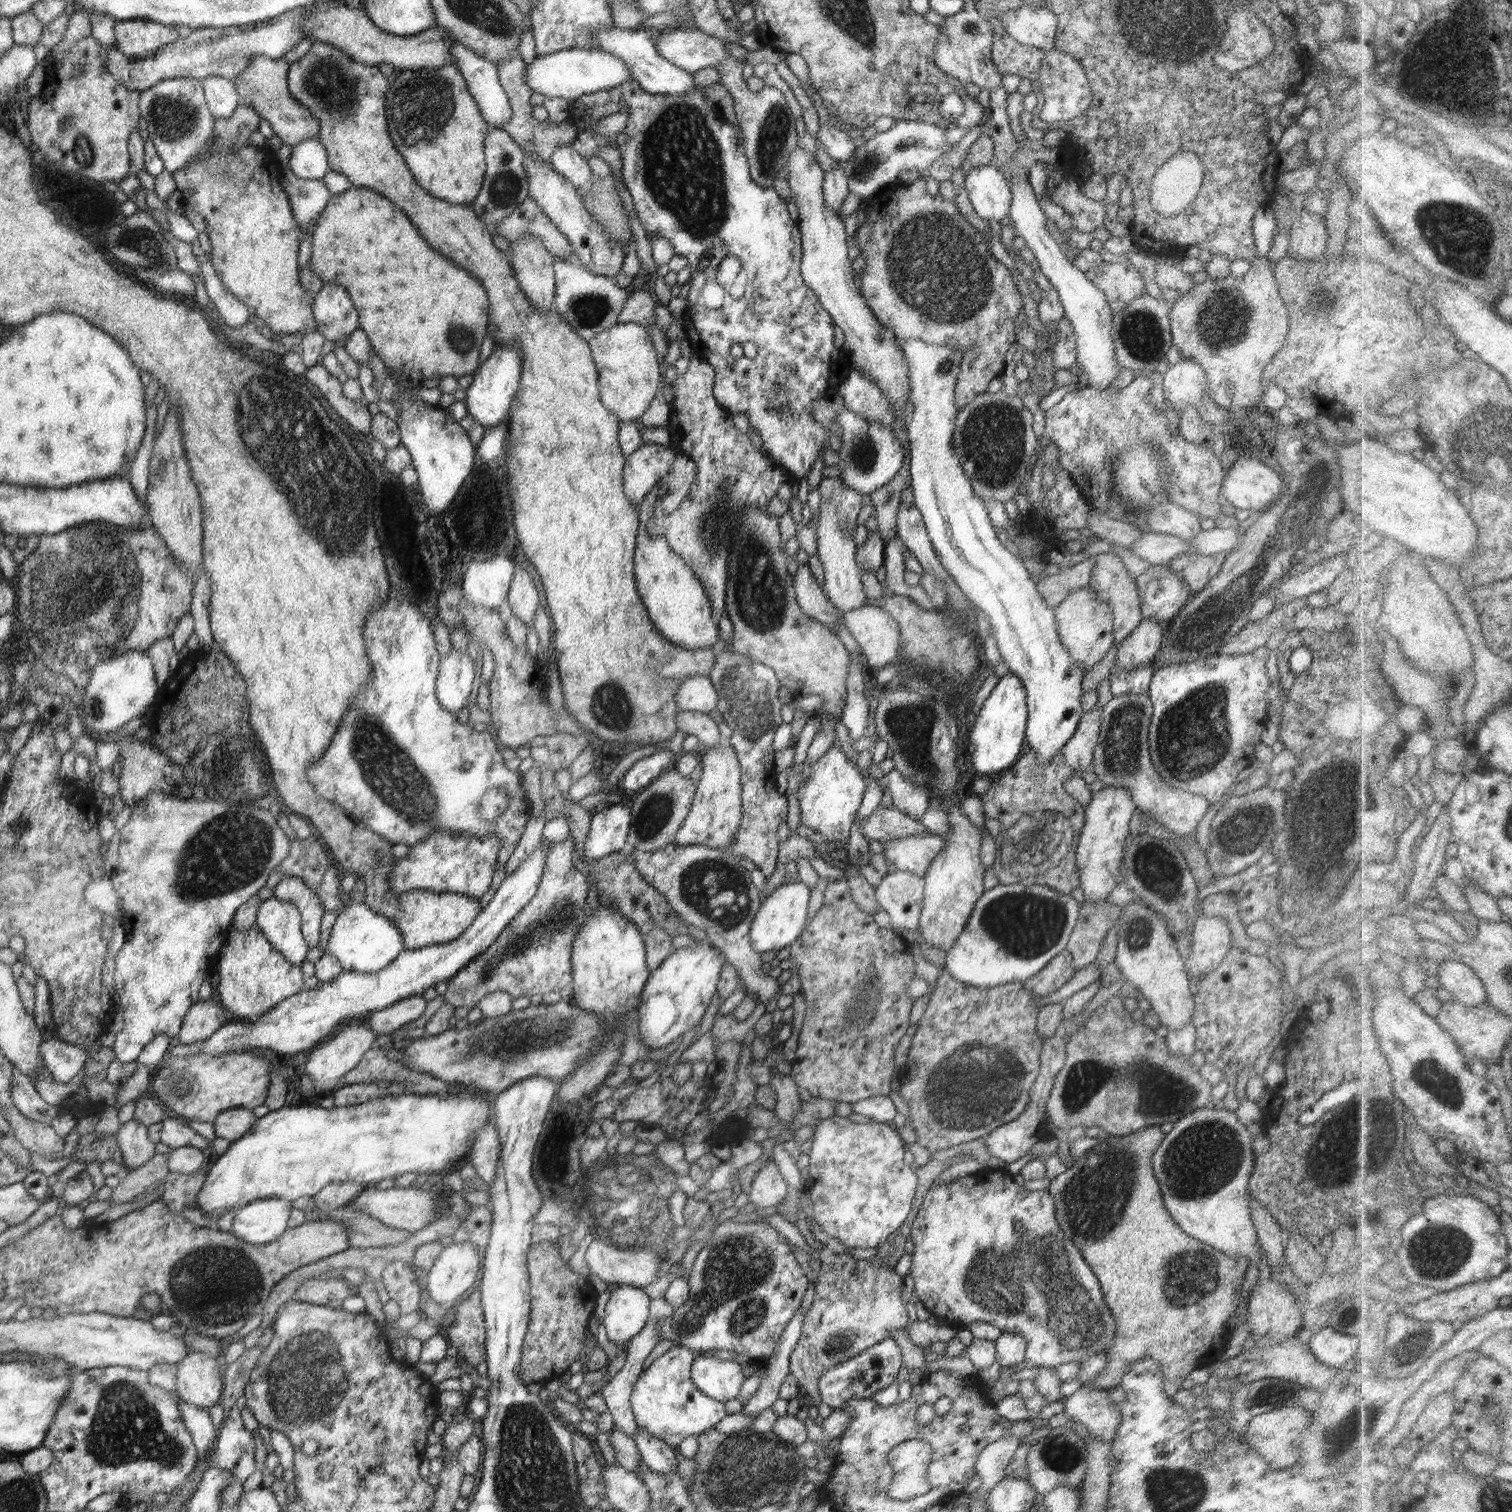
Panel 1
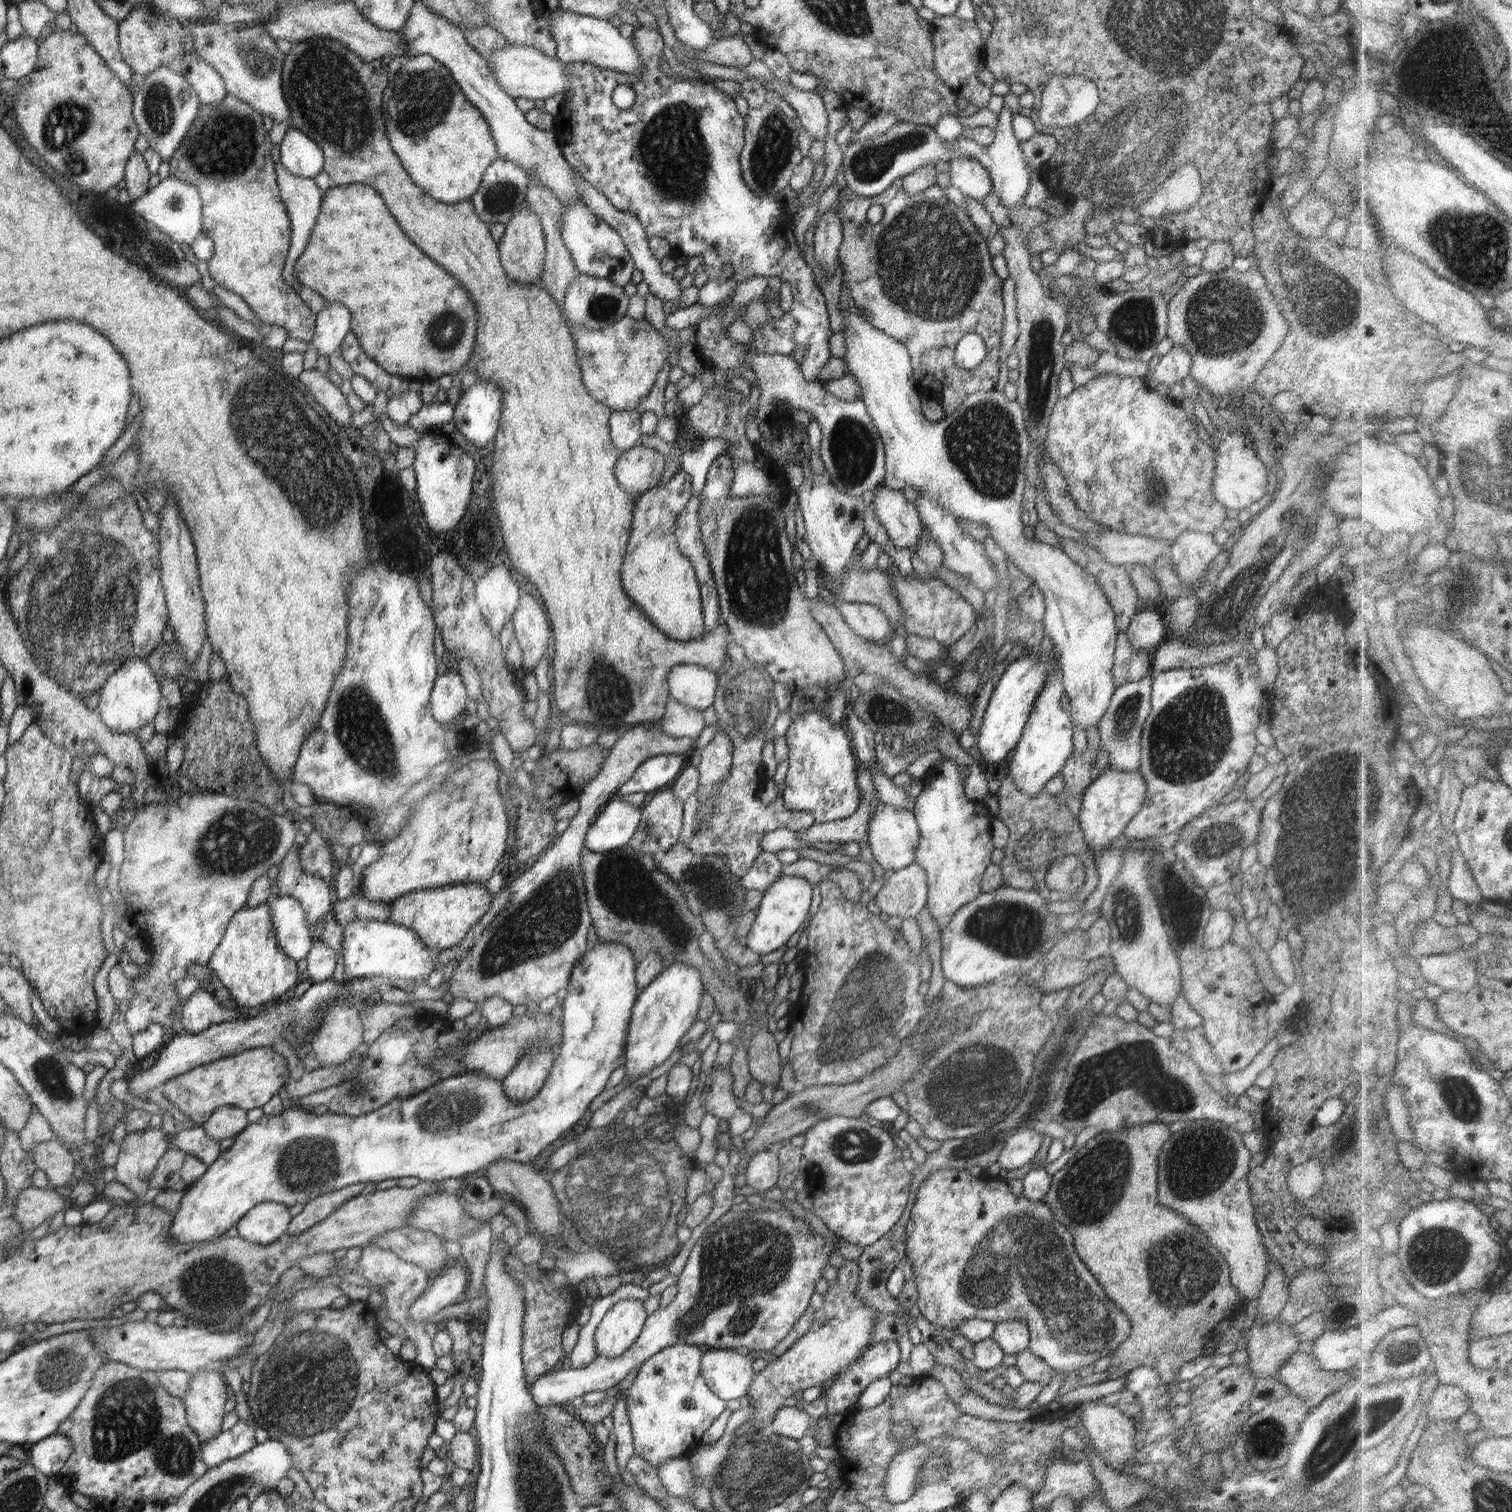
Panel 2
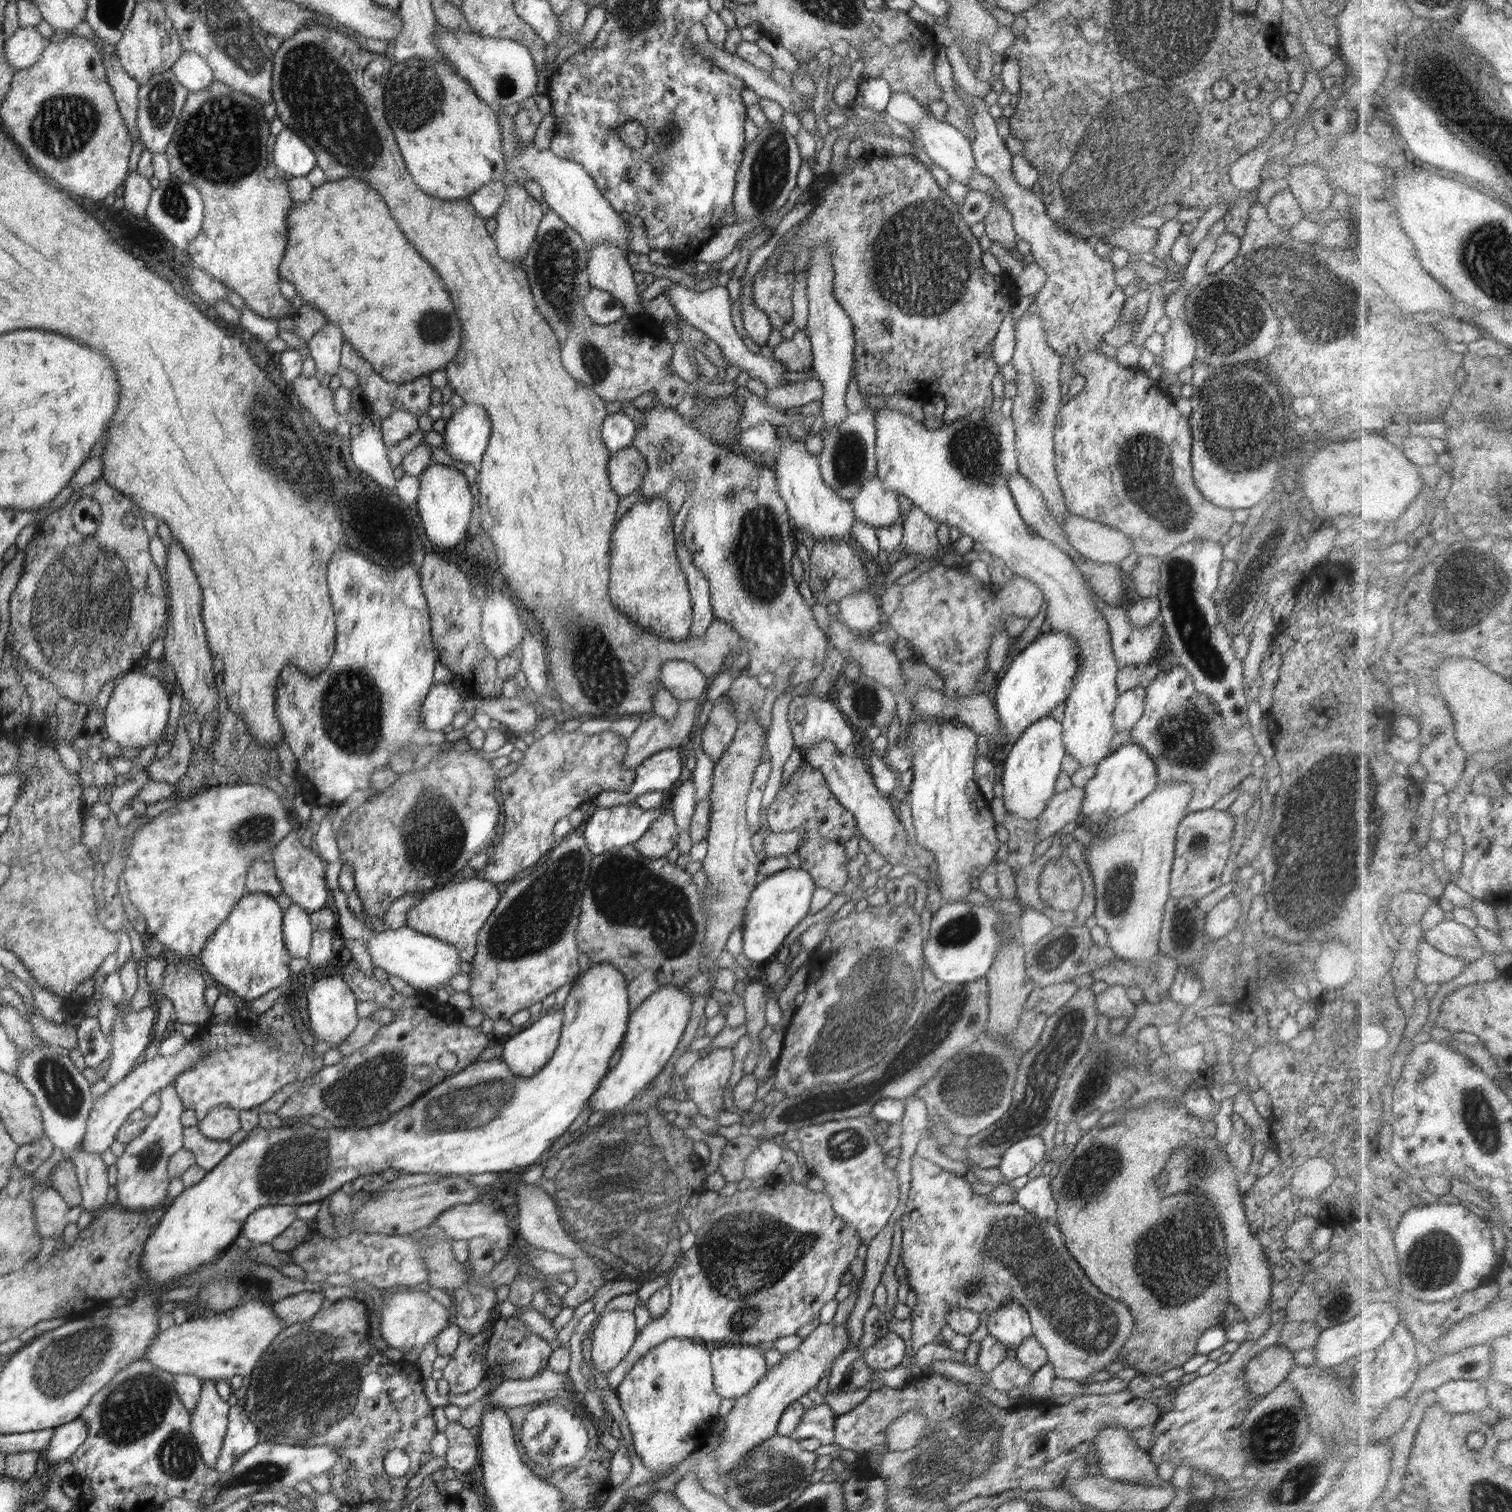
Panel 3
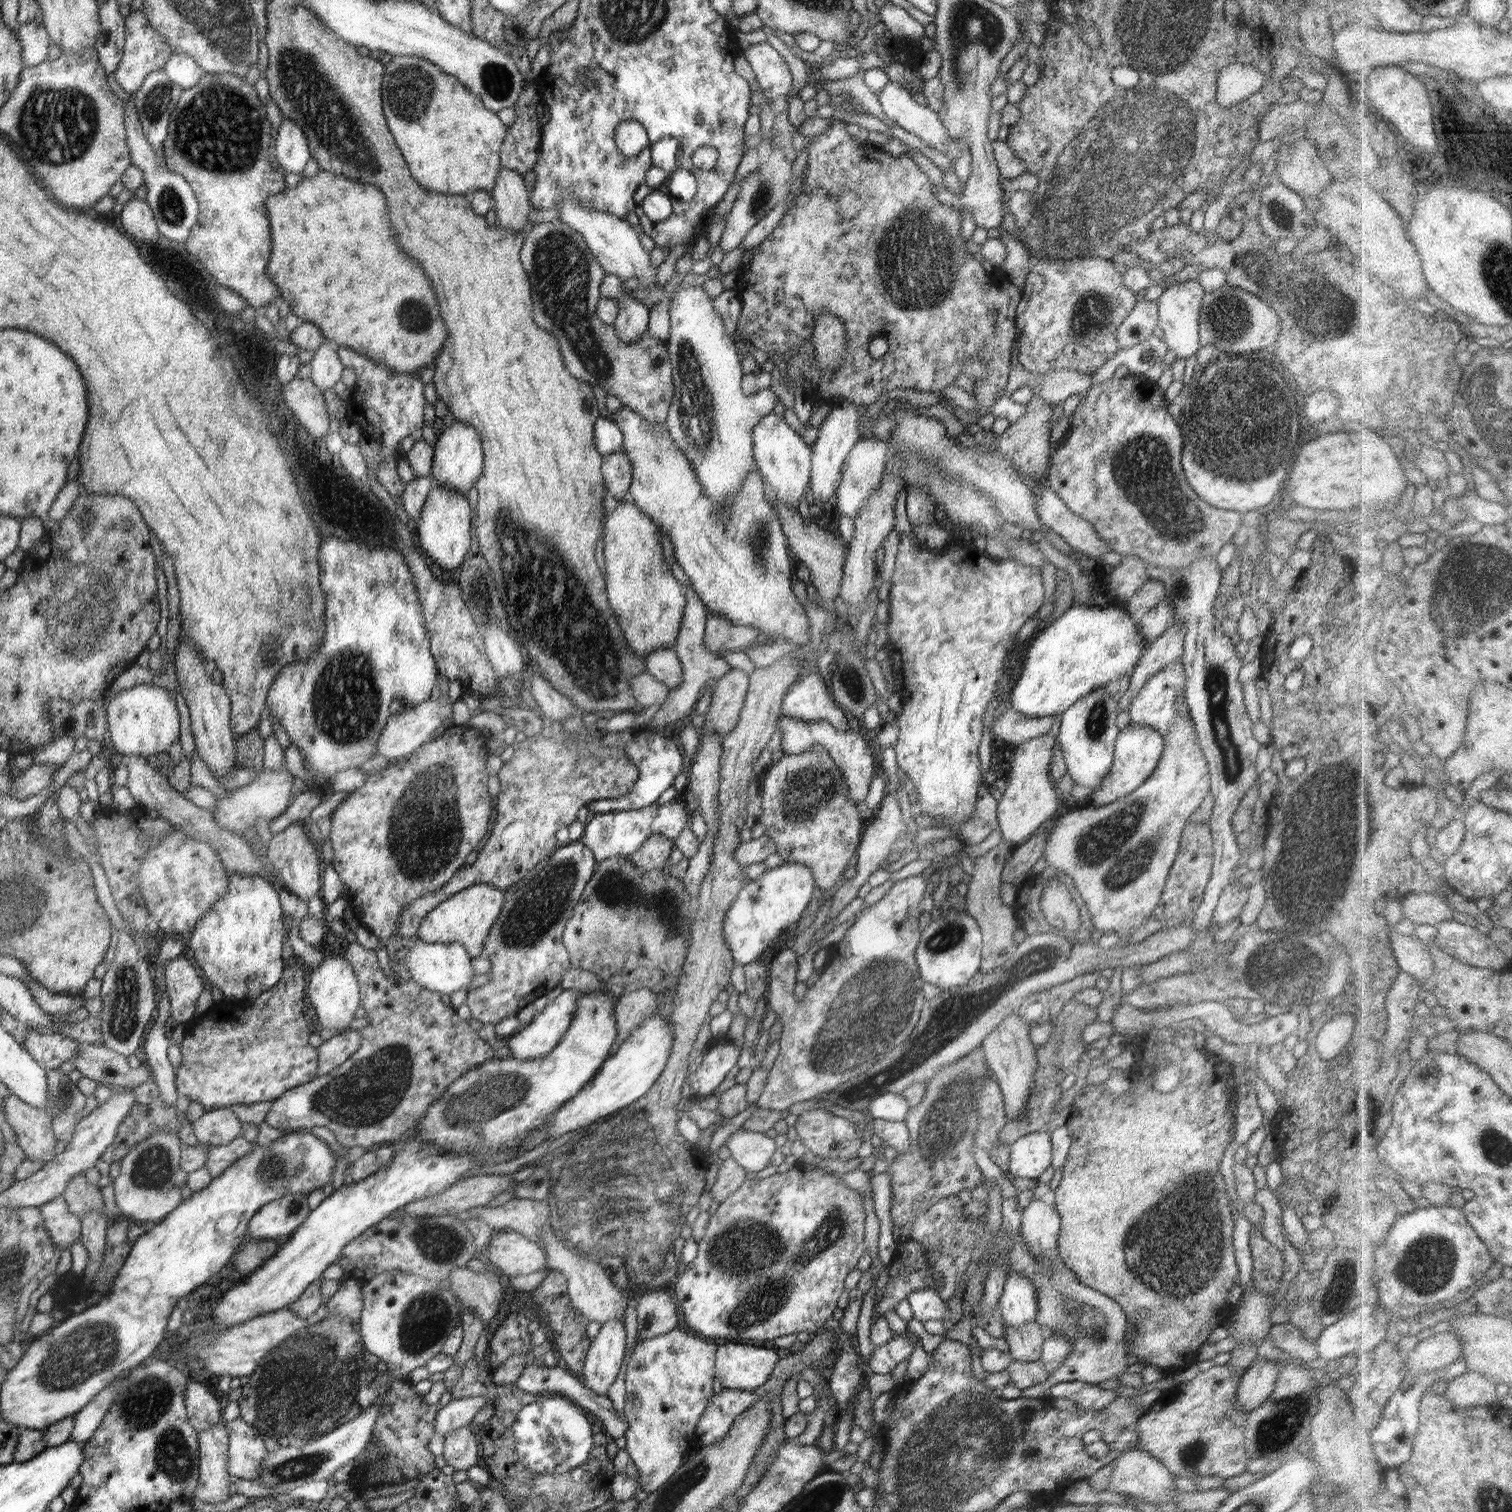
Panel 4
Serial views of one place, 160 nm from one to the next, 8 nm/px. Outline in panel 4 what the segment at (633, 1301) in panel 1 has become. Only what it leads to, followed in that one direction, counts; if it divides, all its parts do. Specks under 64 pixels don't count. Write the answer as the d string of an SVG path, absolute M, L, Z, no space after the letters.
M609 1320L602 1324L598 1335L591 1340L579 1375L584 1386L598 1396L607 1395L608 1388L620 1374L625 1351L624 1321Z

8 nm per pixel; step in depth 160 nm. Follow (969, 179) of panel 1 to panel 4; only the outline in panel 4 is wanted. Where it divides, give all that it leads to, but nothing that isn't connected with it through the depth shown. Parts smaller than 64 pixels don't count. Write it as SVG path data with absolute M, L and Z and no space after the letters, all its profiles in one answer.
M888 81L877 95L882 112L887 114L887 122L891 126L908 130L940 154L946 154L946 144L952 141L952 138L936 111L914 101L908 89L893 81Z

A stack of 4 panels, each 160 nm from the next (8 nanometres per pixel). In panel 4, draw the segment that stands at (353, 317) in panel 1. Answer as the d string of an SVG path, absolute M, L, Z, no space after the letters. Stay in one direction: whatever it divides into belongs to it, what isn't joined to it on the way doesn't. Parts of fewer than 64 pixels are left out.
M325 340L318 350L314 350L314 357L310 362L312 366L310 379L322 390L322 393L327 388L334 387L345 368L337 355L338 349L339 346L336 343Z

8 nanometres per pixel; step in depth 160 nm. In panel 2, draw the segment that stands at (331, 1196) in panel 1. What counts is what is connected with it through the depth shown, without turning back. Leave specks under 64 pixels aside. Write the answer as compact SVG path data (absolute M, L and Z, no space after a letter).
M366 1183L351 1184L349 1187L339 1188L337 1191L327 1192L326 1195L312 1199L304 1205L300 1214L292 1216L287 1234L298 1235L319 1224L347 1200L360 1195L365 1186Z

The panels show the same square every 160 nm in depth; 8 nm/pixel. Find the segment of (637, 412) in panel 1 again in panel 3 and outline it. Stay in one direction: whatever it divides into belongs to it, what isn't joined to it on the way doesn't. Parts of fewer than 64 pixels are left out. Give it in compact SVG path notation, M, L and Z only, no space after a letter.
M550 209L541 218L536 238L525 256L523 264L526 264L526 273L532 284L533 299L536 301L538 312L541 312L545 321L553 328L554 334L561 344L561 363L566 372L569 372L576 380L593 388L598 396L601 396L606 402L633 401L641 394L653 392L658 405L675 409L681 401L684 391L691 387L691 384L668 368L672 360L673 344L664 335L664 324L660 324L646 314L640 314L631 320L624 318L618 320L618 323L607 326L596 324L586 314L582 296L585 296L591 287L588 272L586 272L589 246L583 241L580 234Z

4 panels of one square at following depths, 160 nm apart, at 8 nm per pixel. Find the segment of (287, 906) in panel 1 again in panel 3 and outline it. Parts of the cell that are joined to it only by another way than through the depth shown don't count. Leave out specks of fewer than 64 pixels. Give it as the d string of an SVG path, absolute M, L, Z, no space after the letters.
M292 903L285 912L285 941L294 958L307 958L312 947L313 930L309 913Z

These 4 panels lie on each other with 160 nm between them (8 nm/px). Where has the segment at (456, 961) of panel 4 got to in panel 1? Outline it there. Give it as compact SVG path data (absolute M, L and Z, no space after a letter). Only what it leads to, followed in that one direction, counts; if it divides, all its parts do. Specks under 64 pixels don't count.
M352 900L350 906L342 908L337 915L326 950L321 949L333 954L344 971L355 970L366 974L378 972L406 949L402 931L364 902Z

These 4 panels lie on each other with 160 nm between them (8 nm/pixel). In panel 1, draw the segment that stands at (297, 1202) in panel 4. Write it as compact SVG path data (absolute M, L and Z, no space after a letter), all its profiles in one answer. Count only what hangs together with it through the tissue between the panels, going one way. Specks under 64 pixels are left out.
M262 1198L238 1208L230 1233L248 1244L274 1243L289 1229L294 1210L291 1201L280 1198Z

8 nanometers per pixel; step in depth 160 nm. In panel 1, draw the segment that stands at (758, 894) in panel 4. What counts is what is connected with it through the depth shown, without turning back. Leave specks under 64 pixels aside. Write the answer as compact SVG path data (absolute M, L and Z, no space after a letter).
M801 880L784 882L779 888L774 890L766 898L764 904L758 909L754 920L751 922L749 930L749 939L752 948L759 953L770 952L770 950L779 951L781 948L792 944L804 931L806 918L808 916L808 899L811 889Z

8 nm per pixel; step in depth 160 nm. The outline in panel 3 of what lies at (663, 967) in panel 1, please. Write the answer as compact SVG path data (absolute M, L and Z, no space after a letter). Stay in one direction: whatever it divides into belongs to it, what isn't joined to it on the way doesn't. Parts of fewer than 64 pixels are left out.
M669 984L668 986L659 987L634 1012L631 1012L627 1022L624 1041L620 1048L623 1052L621 1058L619 1058L616 1066L612 1070L609 1070L606 1076L603 1076L600 1084L598 1084L598 1089L592 1094L592 1098L588 1100L587 1111L610 1113L610 1111L622 1109L633 1102L646 1089L648 1083L657 1077L666 1064L668 1064L668 1059L674 1054L687 1027L690 1018L690 1009L691 992L685 986L678 988L675 984Z

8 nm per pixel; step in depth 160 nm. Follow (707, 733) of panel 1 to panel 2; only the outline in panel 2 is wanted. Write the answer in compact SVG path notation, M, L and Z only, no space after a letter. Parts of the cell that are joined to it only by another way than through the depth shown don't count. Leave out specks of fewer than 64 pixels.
M672 697L667 700L659 725L666 734L678 739L698 739L706 727L703 711L690 708Z

